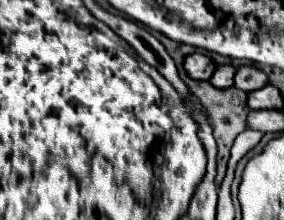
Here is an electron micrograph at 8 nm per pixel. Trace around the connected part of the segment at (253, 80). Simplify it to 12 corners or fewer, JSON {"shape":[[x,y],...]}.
{"shape":[[244,65],[236,71],[234,85],[250,91],[266,85],[266,75]]}

